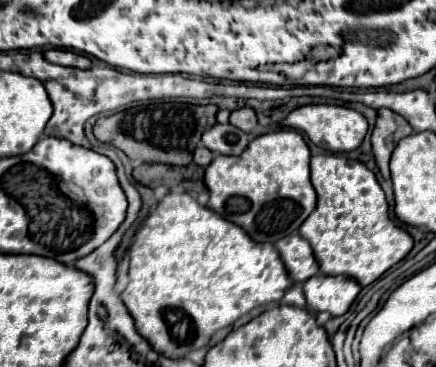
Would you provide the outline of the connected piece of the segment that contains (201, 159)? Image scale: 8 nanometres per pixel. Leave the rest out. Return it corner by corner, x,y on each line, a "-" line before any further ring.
198,146
198,150
194,150
194,162
198,166
204,166
206,168
212,158
214,158
214,154
208,148
204,148
204,146

